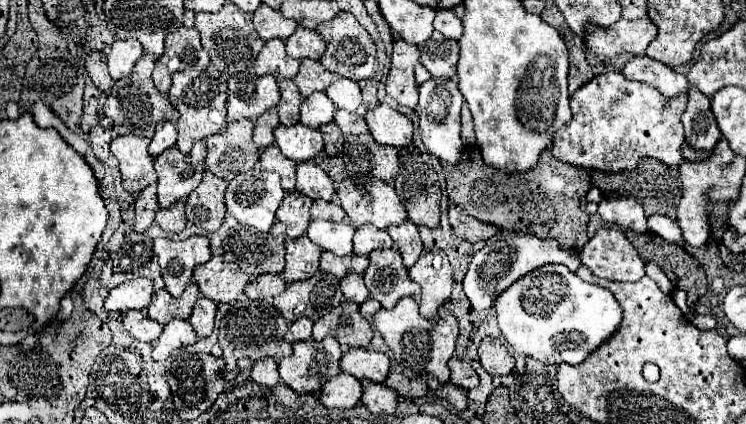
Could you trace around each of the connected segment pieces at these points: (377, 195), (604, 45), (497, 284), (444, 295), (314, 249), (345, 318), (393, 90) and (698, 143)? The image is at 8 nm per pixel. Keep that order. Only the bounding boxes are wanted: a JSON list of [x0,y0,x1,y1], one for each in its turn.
[[335,178,407,230],[583,16,657,60],[463,232,581,310],[409,250,453,318],[281,236,321,282],[313,300,373,350],[387,38,419,106],[683,88,721,154]]

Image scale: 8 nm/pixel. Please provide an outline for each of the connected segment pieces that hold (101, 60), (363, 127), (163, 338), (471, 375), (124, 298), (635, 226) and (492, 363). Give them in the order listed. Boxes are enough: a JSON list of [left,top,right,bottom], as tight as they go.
[[85,50,113,90],[333,110,367,132],[153,318,197,360],[449,358,479,390],[105,278,153,312],[599,198,647,232],[479,338,515,376]]

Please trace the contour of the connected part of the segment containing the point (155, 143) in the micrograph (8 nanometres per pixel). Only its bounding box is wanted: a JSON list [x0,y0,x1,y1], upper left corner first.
[149,122,177,156]

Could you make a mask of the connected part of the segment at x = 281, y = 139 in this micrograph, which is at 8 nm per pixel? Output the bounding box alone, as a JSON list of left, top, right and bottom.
[275,122,323,162]

